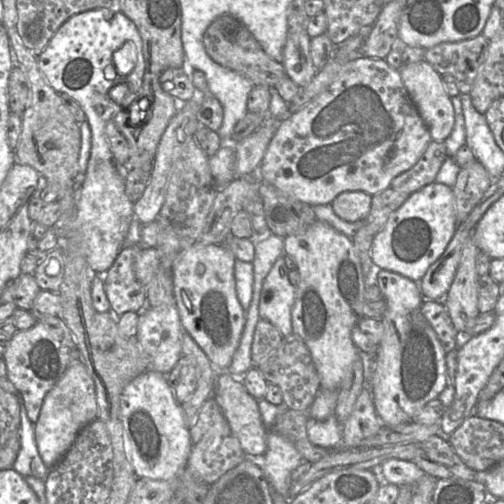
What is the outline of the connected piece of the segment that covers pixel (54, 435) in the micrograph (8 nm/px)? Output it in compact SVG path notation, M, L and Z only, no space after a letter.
M83 361L72 362L55 386L47 393L34 425L38 452L45 465L54 467L69 450L78 433L97 418L95 384Z

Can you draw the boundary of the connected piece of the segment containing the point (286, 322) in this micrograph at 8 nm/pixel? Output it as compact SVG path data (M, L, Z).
M280 256L266 276L259 301L259 318L273 324L283 337L292 334L291 311L296 287L289 281L290 270Z

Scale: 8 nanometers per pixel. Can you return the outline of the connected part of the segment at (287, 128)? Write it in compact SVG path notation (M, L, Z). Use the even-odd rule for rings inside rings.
M360 56L348 61L326 90L279 124L260 163L258 175L262 181L309 205L331 204L345 191L375 195L387 189L395 177L416 164L431 140L399 70L390 67L385 59Z

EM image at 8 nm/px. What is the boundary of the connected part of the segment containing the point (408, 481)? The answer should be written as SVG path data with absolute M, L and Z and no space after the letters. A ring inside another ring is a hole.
M388 459L381 465L370 469L381 483L392 483L397 486L416 486L417 482L426 474L413 461Z

